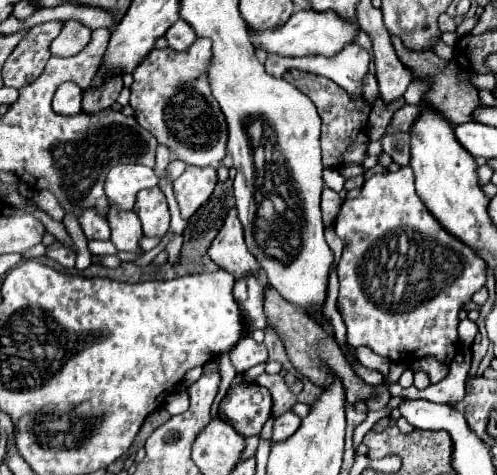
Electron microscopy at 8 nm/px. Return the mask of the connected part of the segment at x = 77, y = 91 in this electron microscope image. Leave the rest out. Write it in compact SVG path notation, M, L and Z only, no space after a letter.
M65 82L57 88L53 96L53 112L59 116L75 116L81 110L83 90L71 82Z

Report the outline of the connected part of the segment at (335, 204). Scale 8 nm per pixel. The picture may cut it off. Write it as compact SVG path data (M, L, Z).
M325 188L323 190L323 198L321 198L321 210L323 210L323 222L325 226L331 226L341 210L341 198L337 192Z

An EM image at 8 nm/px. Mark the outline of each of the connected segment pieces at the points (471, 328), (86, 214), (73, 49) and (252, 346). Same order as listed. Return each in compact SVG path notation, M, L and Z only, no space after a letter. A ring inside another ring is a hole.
M465 318L465 320L459 322L459 342L471 346L471 344L473 344L473 338L475 338L477 332L479 332L479 330L477 330L477 324L471 322L469 318Z
M92 208L85 209L79 214L79 224L89 241L110 239L111 231L107 220Z
M65 20L59 36L51 42L49 50L53 56L75 56L91 40L91 30L77 20Z
M251 336L241 338L239 344L229 352L231 362L237 372L247 372L249 368L267 362L267 348L265 344L257 344Z

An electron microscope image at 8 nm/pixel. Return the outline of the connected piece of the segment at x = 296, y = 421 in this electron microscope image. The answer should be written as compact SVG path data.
M293 412L279 416L273 424L273 442L281 442L281 440L287 440L289 436L293 436L297 432L299 424L301 424L301 418Z

